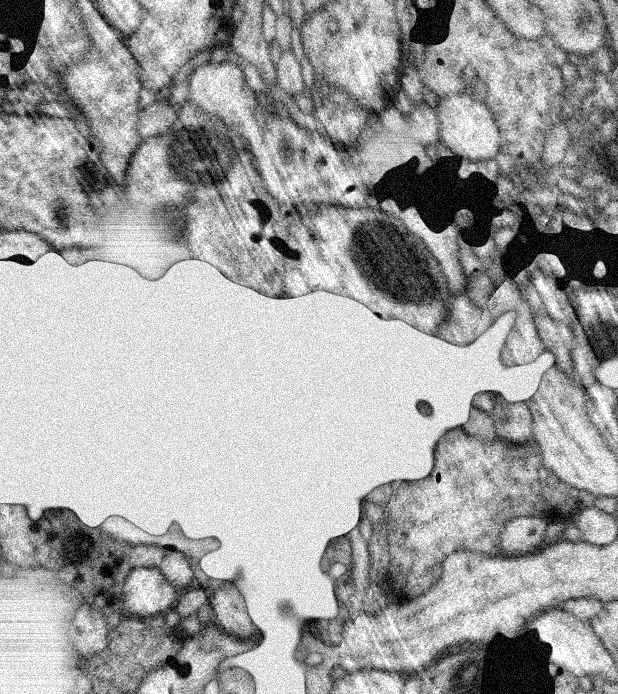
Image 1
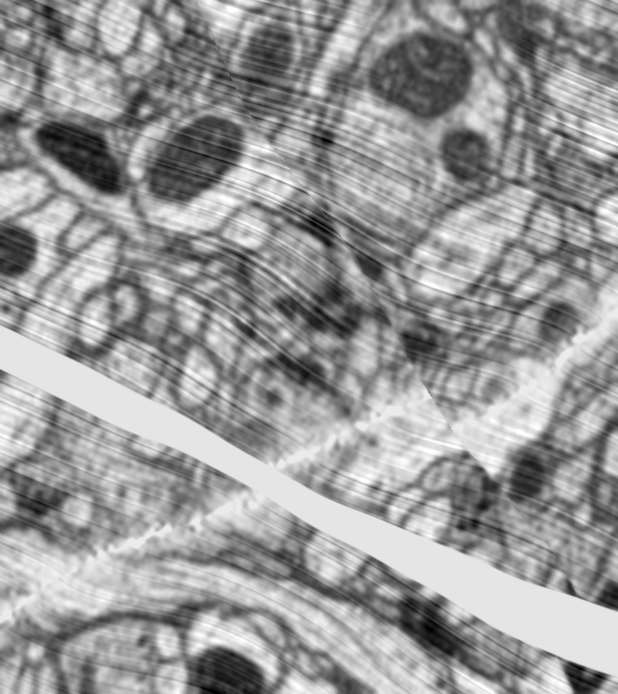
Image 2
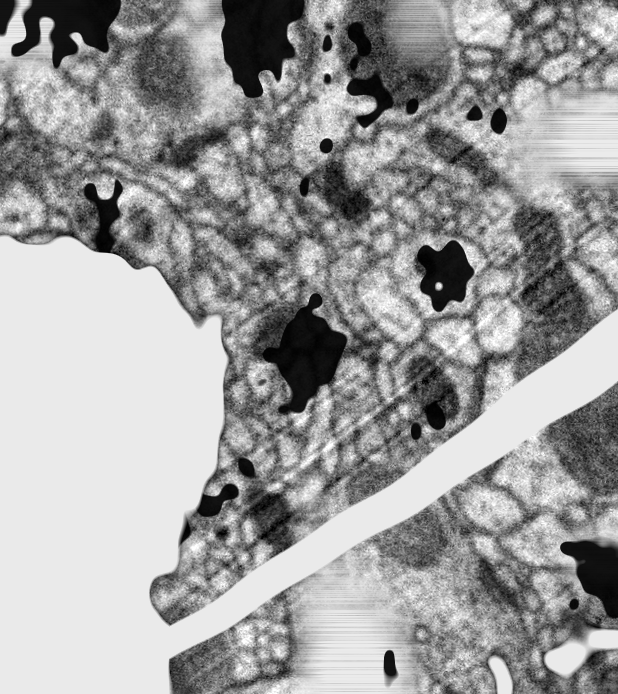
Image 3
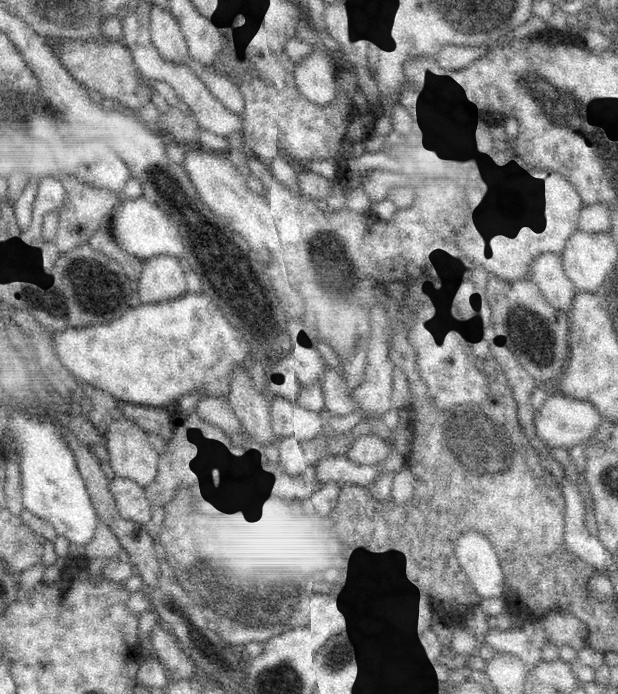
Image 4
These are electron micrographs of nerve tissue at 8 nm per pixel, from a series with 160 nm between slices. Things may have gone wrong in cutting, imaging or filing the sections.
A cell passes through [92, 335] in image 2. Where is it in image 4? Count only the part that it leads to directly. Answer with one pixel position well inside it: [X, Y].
[588, 259]

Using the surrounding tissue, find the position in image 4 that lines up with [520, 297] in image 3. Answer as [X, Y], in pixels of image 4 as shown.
[604, 238]

